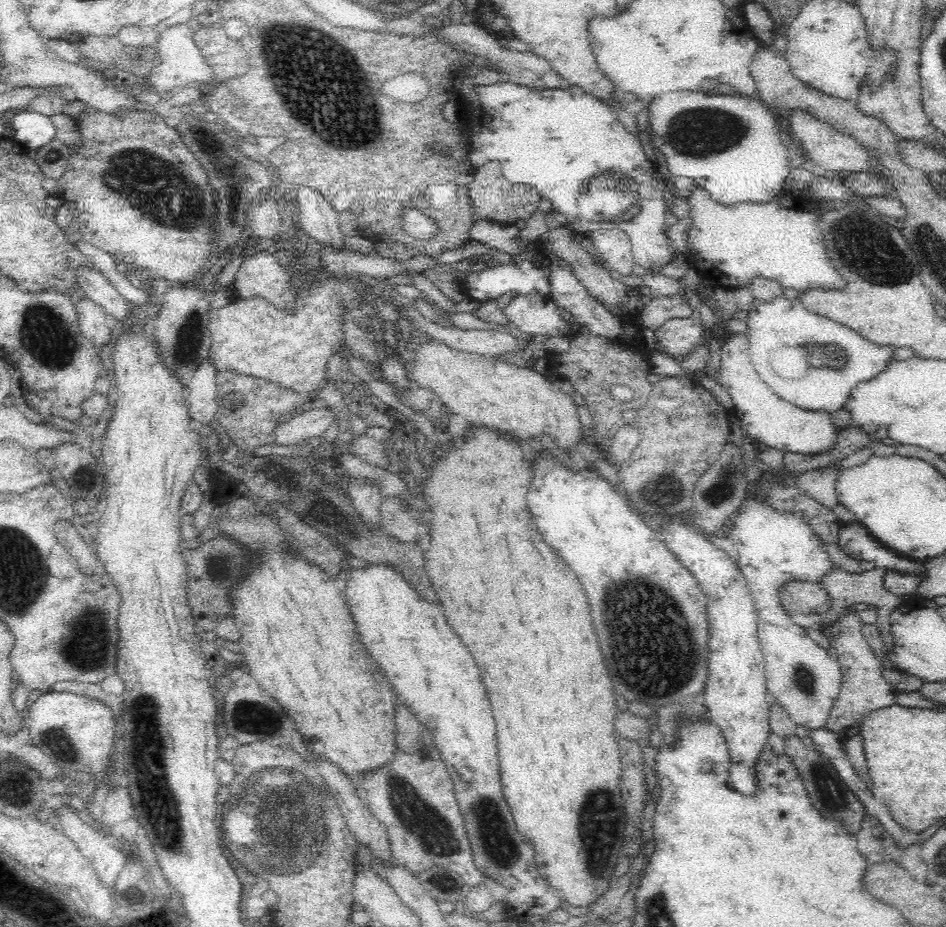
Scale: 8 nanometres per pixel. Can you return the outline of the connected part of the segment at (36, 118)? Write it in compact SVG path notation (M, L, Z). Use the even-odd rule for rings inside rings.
M17 110L9 114L7 124L14 129L12 140L28 150L39 149L55 138L56 127L49 116L38 112Z

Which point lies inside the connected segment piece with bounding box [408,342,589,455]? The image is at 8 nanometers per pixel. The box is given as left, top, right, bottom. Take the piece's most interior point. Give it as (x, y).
(486, 391)

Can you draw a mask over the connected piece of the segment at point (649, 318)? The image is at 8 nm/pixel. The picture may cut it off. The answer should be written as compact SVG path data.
M680 294L670 297L656 295L648 305L644 306L639 319L644 327L656 331L671 318L688 318L691 314L687 300L682 299Z

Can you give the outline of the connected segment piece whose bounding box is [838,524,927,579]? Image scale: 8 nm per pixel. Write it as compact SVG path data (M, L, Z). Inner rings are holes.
M843 524L839 530L838 544L841 552L852 560L874 562L876 567L883 568L885 572L901 572L924 579L927 577L924 562L902 557L858 524Z

